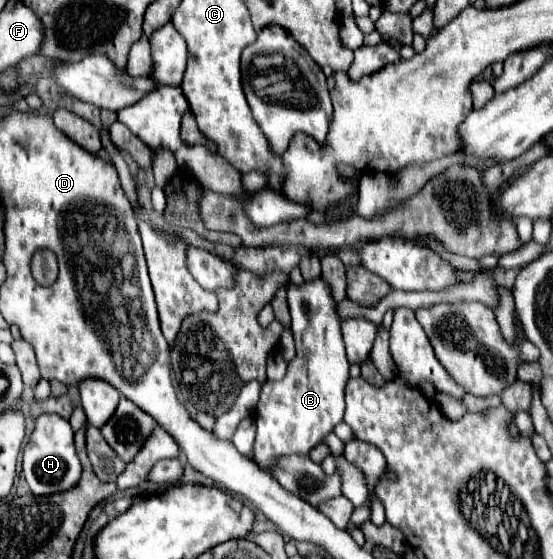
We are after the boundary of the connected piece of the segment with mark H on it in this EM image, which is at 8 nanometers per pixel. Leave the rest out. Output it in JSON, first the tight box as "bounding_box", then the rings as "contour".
{"bounding_box":[22,412,82,496],"contour":[[[42,412],[36,418],[36,426],[30,434],[30,440],[28,440],[26,448],[24,448],[22,472],[26,476],[26,482],[28,482],[30,490],[36,496],[66,492],[80,482],[82,464],[80,464],[80,458],[76,456],[74,430],[72,430],[68,420],[64,420],[58,414],[46,414],[46,412]]]}

